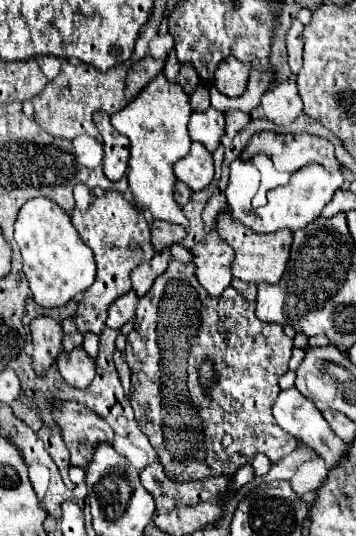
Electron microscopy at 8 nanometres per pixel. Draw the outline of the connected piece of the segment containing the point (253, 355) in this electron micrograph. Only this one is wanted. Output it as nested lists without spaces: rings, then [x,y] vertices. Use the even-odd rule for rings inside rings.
[[[171,260],[167,270],[157,276],[153,288],[143,296],[139,298],[139,304],[137,304],[137,316],[135,316],[135,326],[131,330],[131,334],[127,336],[127,348],[125,348],[125,360],[131,368],[131,394],[129,394],[129,400],[131,400],[131,406],[135,410],[135,420],[141,428],[141,432],[149,438],[151,446],[157,450],[159,454],[159,460],[165,468],[165,474],[177,482],[187,482],[187,480],[203,480],[203,478],[209,478],[209,476],[231,476],[235,474],[235,470],[243,464],[249,464],[253,460],[253,456],[257,452],[263,452],[269,456],[269,460],[275,464],[279,458],[287,456],[289,452],[293,452],[297,448],[297,440],[293,436],[289,436],[287,432],[283,432],[273,414],[271,414],[271,406],[273,402],[277,400],[277,394],[279,394],[279,378],[287,372],[287,364],[289,364],[289,358],[291,358],[291,348],[293,348],[293,342],[289,336],[285,336],[283,332],[283,326],[281,324],[269,324],[269,322],[261,322],[257,320],[255,316],[255,302],[247,302],[233,286],[229,286],[219,298],[213,298],[205,292],[205,288],[197,282],[195,274],[193,274],[195,266],[193,262],[189,264],[183,264],[183,262],[177,262],[177,260]],[[205,358],[213,358],[215,362],[215,384],[213,388],[209,390],[209,396],[205,394],[203,396],[203,390],[201,390],[201,384],[199,384],[199,374],[197,374],[197,368],[201,366],[201,362]]]

